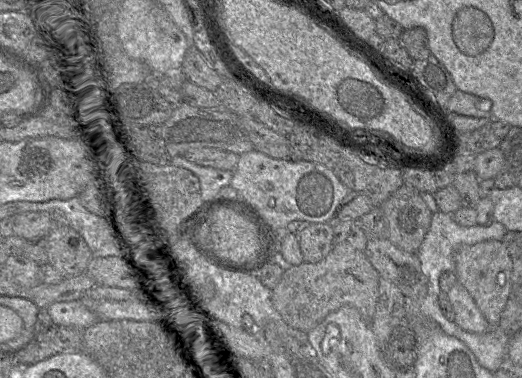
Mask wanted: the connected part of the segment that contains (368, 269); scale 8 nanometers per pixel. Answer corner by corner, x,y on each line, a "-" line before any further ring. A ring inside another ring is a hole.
343,241
334,245
320,262
303,262
285,270
271,292
271,301
288,326
308,333
328,314
342,306
355,307
367,322
371,322
375,314
378,287
379,274
364,252

